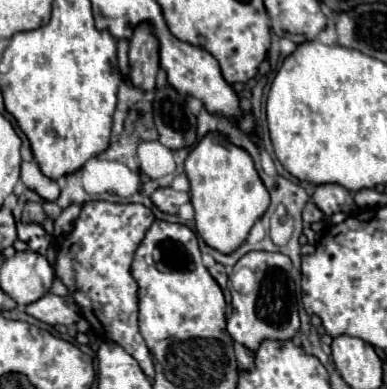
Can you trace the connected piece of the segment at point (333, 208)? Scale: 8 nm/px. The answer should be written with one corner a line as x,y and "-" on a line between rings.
319,185
311,199
325,215
333,215
337,211
343,211
347,215
357,213
353,195
341,185

